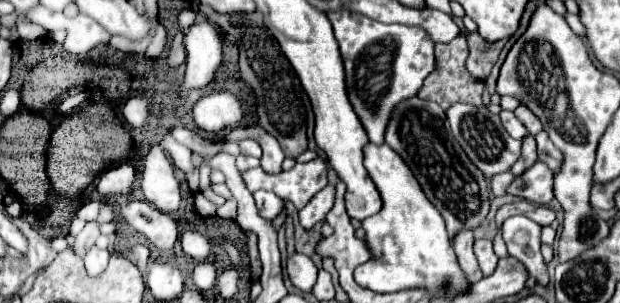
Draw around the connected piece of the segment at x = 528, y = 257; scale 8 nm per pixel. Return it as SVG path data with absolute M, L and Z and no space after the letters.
M514 215L504 221L502 235L508 245L508 253L522 261L532 277L538 279L538 283L548 283L546 263L540 253L540 225L528 217Z

